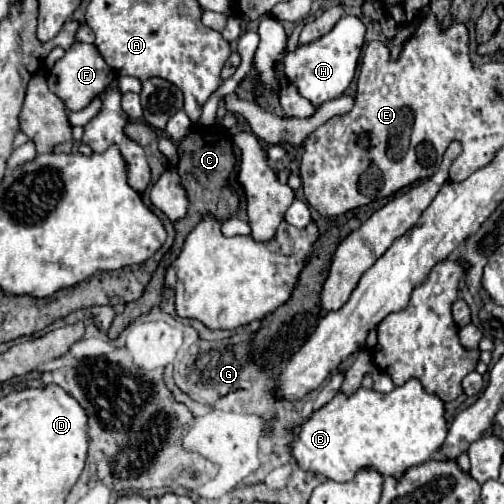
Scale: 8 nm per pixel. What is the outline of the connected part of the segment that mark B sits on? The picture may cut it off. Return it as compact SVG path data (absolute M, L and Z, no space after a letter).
M410 378L404 386L398 386L388 394L380 394L372 388L360 388L352 396L344 396L342 392L338 392L326 406L316 410L302 424L298 438L290 446L292 456L302 470L324 474L334 482L350 482L362 468L374 468L382 476L402 478L408 468L428 462L432 454L440 450L446 440L446 432L448 424L444 418L444 402L436 394L426 392L416 378Z

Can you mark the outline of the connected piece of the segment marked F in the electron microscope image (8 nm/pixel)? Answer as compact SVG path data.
M76 42L76 44L64 54L64 58L60 58L60 60L52 66L46 82L48 82L48 88L64 102L66 110L74 112L74 110L86 108L96 96L100 96L100 94L104 92L104 88L112 82L114 76L116 76L114 70L104 62L104 58L100 56L100 52L98 52L98 48L96 48L94 44Z

